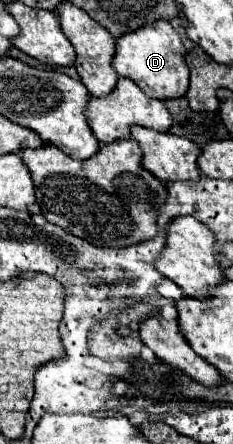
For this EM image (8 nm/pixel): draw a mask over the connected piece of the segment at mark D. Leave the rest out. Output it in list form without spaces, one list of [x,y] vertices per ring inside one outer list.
[[[158,21],[140,31],[122,35],[116,43],[116,55],[112,67],[120,77],[132,79],[146,95],[166,101],[172,97],[182,97],[188,91],[190,69],[186,63],[186,51],[178,31],[168,21]]]

